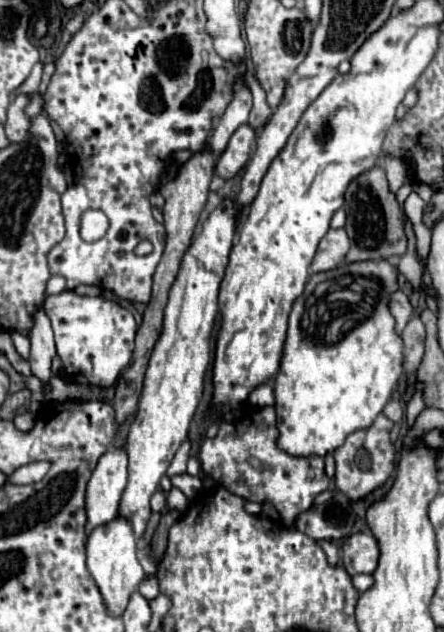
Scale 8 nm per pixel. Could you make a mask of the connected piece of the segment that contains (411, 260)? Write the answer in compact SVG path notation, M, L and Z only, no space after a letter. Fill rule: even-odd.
M407 215L403 217L403 223L405 223L405 235L407 235L407 239L409 239L409 247L407 247L405 255L399 259L399 271L407 277L407 281L409 281L413 287L419 287L419 285L421 285L423 267L421 267L421 261L419 261L419 255L417 255L415 231L413 231L413 223L411 223L411 219L409 219Z

